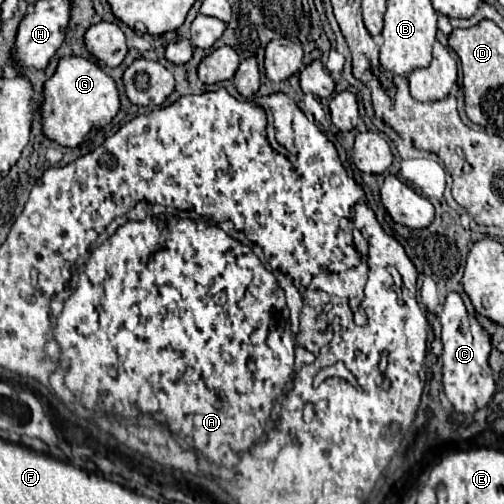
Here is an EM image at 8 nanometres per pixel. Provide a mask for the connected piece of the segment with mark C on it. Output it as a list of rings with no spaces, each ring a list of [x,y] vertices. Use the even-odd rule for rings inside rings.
[[[448,293],[442,313],[438,315],[442,323],[442,387],[456,413],[476,413],[486,407],[494,395],[494,379],[488,365],[490,337],[482,331],[478,321],[468,315],[462,297],[458,293]]]

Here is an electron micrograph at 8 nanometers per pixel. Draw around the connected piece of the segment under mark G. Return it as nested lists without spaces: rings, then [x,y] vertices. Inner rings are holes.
[[[62,57],[58,61],[54,75],[44,83],[44,101],[40,105],[42,133],[62,147],[78,147],[92,129],[102,129],[104,125],[108,125],[112,117],[118,113],[118,109],[120,109],[120,97],[112,77],[108,77],[92,59]]]

